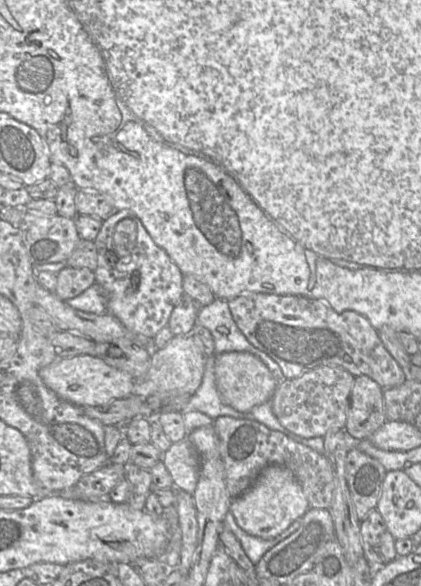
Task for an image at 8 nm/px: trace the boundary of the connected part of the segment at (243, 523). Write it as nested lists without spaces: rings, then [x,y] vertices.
[[[271,464],[263,468],[252,485],[240,496],[232,499],[230,511],[238,526],[249,535],[272,539],[287,529],[296,519],[302,518],[309,509],[302,486],[294,473],[285,466]]]

